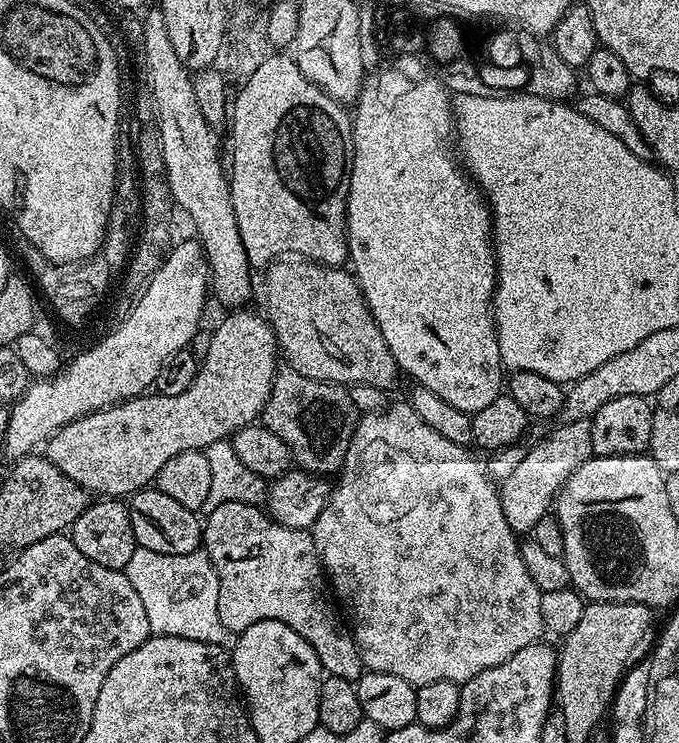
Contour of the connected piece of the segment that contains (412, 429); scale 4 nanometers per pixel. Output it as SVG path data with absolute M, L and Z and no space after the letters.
M408 402L389 403L379 412L363 413L356 421L356 429L350 438L344 465L335 477L326 506L322 506L322 514L318 514L310 531L327 583L350 625L362 662L369 672L394 674L398 678L406 678L406 682L413 686L443 680L461 685L474 678L474 674L482 674L482 670L490 670L490 666L498 666L506 662L506 658L514 658L514 654L518 654L522 646L535 644L545 635L540 605L541 590L534 586L534 578L530 578L530 573L526 571L526 562L522 562L518 536L510 530L506 514L502 514L497 485L490 479L482 464L470 453L468 448L442 438L438 430L430 430L430 426L426 426L426 422L418 418L418 414Z

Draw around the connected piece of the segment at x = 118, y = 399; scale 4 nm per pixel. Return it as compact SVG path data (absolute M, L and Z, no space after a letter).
M195 239L184 240L173 243L166 259L162 262L162 266L158 270L158 274L154 274L154 278L150 278L150 286L146 286L146 290L139 297L140 300L132 309L128 312L128 317L109 334L105 340L97 342L93 348L88 348L85 352L80 352L72 361L65 363L61 367L60 371L55 373L51 378L36 378L29 383L28 389L24 391L11 405L8 414L8 433L2 437L2 444L4 444L4 452L8 456L12 456L13 461L21 460L24 456L31 456L37 451L36 448L45 443L49 436L54 435L62 426L66 426L70 422L74 422L78 418L83 416L89 416L91 412L98 412L102 408L110 408L114 404L119 404L125 400L132 399L133 396L143 396L155 385L156 379L158 378L159 371L162 370L162 366L167 362L168 359L174 354L178 354L179 351L187 349L190 342L196 336L196 331L200 328L200 319L204 316L204 298L208 296L210 290L210 273L208 271L208 259L204 256L204 249L200 247L199 243Z

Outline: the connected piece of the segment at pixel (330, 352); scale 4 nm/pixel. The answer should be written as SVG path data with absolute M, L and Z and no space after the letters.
M280 258L268 265L266 319L276 336L277 349L288 359L287 367L306 378L341 386L369 384L391 389L391 384L401 379L400 367L382 338L382 330L378 330L378 322L374 322L355 275L344 270L303 258Z

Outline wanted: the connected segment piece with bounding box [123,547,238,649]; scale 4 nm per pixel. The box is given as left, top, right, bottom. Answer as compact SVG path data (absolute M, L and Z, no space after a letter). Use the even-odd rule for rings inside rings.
M138 547L134 550L134 554L130 554L130 562L126 562L123 572L126 574L126 578L130 578L130 586L134 586L138 599L146 610L146 618L150 621L152 635L190 638L194 642L216 644L220 648L226 649L233 647L238 636L237 633L226 630L226 626L222 626L222 618L218 618L218 604L214 604L214 600L218 600L218 584L214 584L214 580L218 580L218 574L210 572L211 564L211 560L205 564L198 564L198 572L208 572L212 576L212 588L192 590L192 588L186 588L184 580L182 580L184 576L192 576L190 572L196 572L196 570L186 570L186 568L192 568L192 564L180 564L180 560L164 560L164 570L160 576L160 574L154 574L154 554L146 554L145 548ZM200 566L202 566L202 570L200 570ZM168 576L172 580L168 580ZM158 578L162 582L160 590L164 590L164 596L158 594L158 584L156 584ZM178 588L184 588L184 592L204 592L206 596L202 598L202 602L188 602L186 604L186 602L180 602L178 598L172 598L172 594L176 594Z

